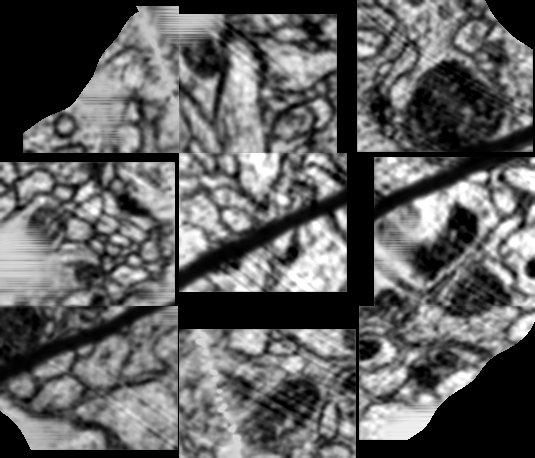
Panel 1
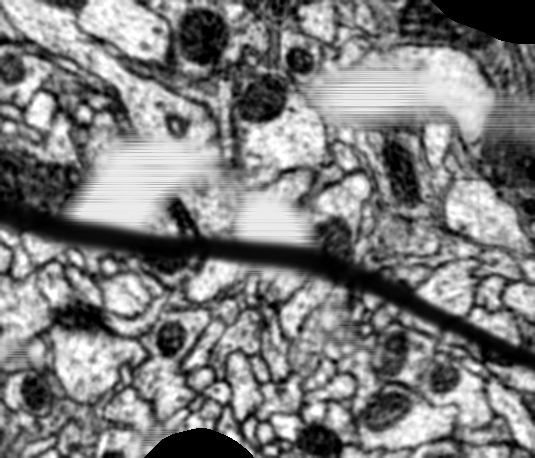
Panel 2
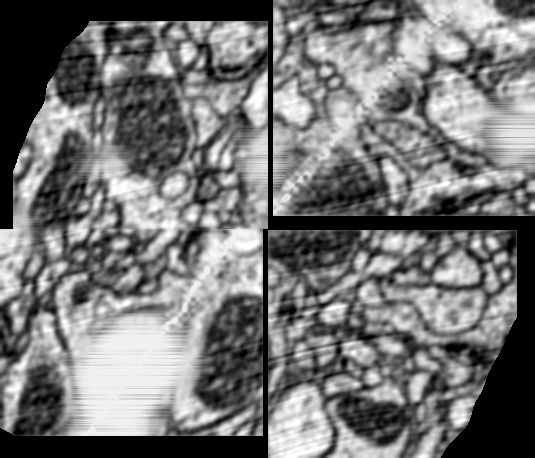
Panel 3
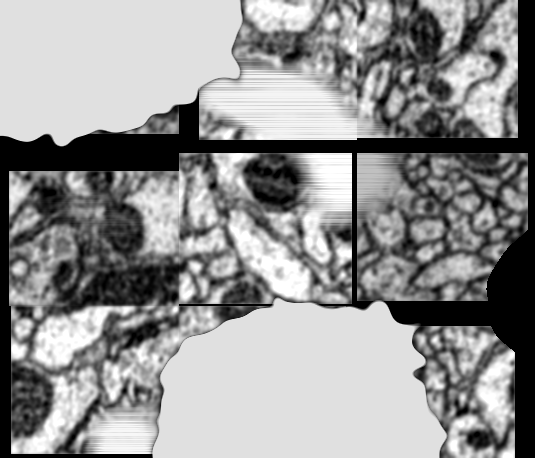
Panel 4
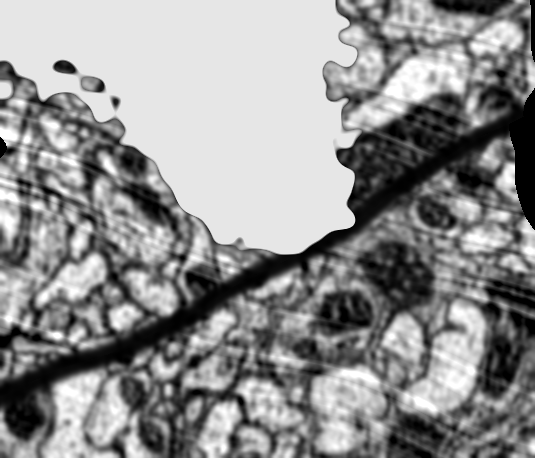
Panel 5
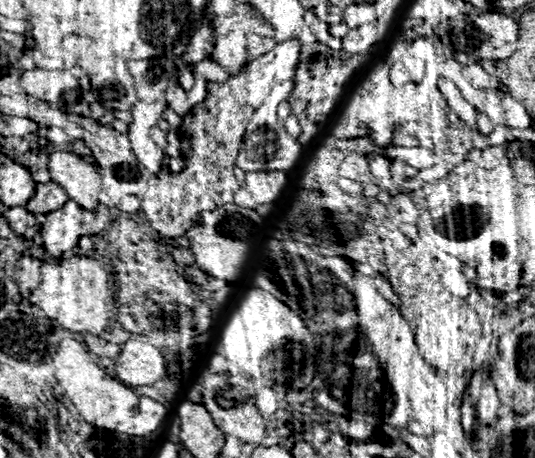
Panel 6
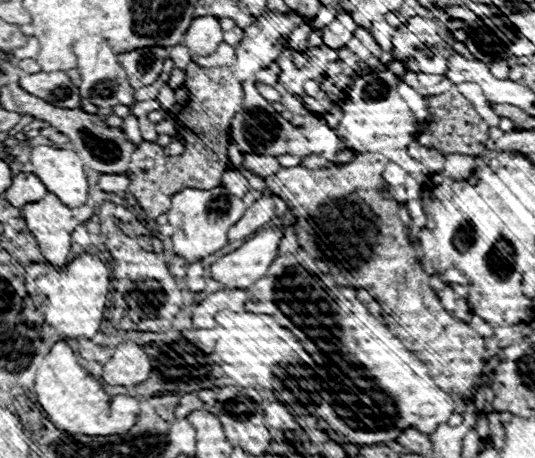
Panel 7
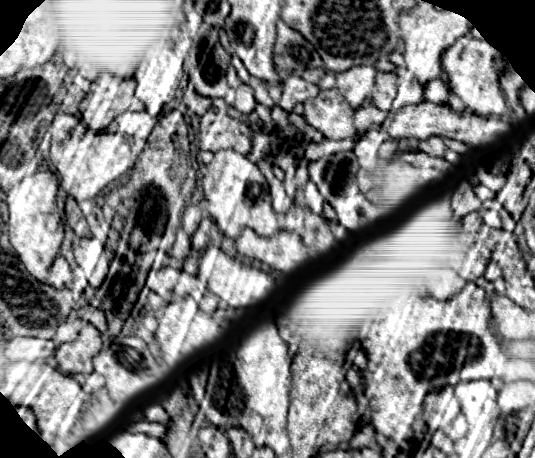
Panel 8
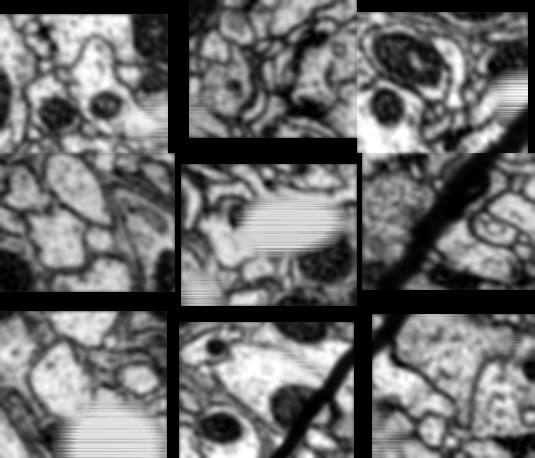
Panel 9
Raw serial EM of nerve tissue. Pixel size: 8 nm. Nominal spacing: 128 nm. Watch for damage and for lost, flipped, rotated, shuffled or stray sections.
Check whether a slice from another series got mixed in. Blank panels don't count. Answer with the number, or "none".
3

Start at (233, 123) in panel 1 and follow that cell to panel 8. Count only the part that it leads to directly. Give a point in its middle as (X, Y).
(230, 284)

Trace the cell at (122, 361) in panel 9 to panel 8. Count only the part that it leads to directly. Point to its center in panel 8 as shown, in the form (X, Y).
(77, 221)

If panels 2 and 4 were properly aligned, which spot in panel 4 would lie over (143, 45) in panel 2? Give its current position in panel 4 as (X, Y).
(73, 320)

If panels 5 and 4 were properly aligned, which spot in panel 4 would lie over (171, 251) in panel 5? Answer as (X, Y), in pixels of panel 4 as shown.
(371, 272)

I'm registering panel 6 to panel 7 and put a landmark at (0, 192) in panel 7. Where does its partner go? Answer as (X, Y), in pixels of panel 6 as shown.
(15, 201)

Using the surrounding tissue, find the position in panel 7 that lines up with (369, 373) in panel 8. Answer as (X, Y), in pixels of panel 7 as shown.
(464, 294)

